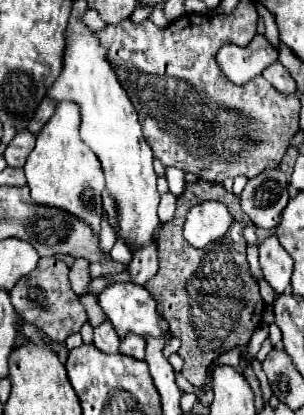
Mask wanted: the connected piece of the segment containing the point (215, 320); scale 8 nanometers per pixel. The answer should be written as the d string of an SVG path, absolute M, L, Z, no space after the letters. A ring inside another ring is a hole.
M193 182L185 186L185 192L177 196L177 212L175 218L165 222L159 230L159 272L145 284L145 288L159 302L159 312L169 322L171 334L181 340L179 354L185 360L181 374L193 384L205 384L205 372L213 358L231 350L233 346L241 346L247 350L249 338L253 330L259 326L263 318L265 304L259 296L257 280L251 276L249 262L245 256L245 240L235 240L231 230L217 242L205 248L193 248L183 238L183 220L187 210L193 204L203 200L211 200L217 196L219 200L235 206L235 200L223 198L233 196L223 190L217 182Z

